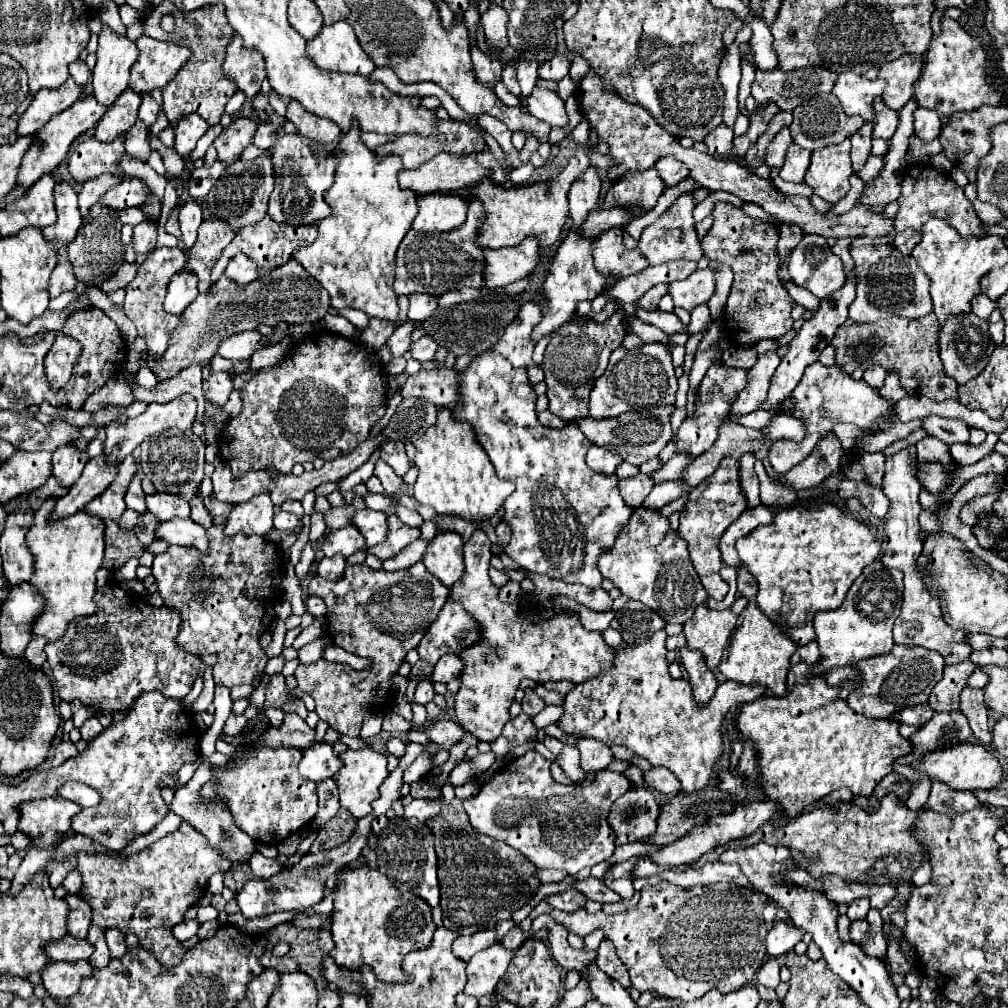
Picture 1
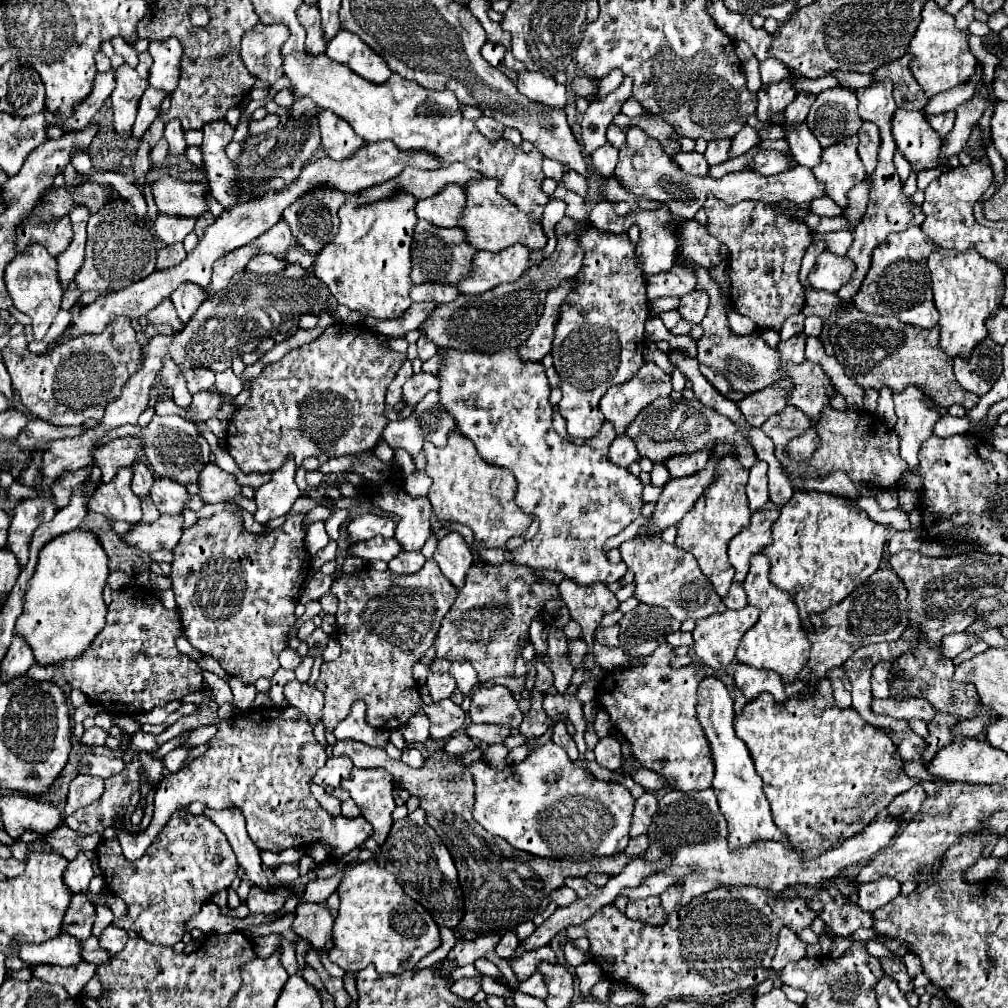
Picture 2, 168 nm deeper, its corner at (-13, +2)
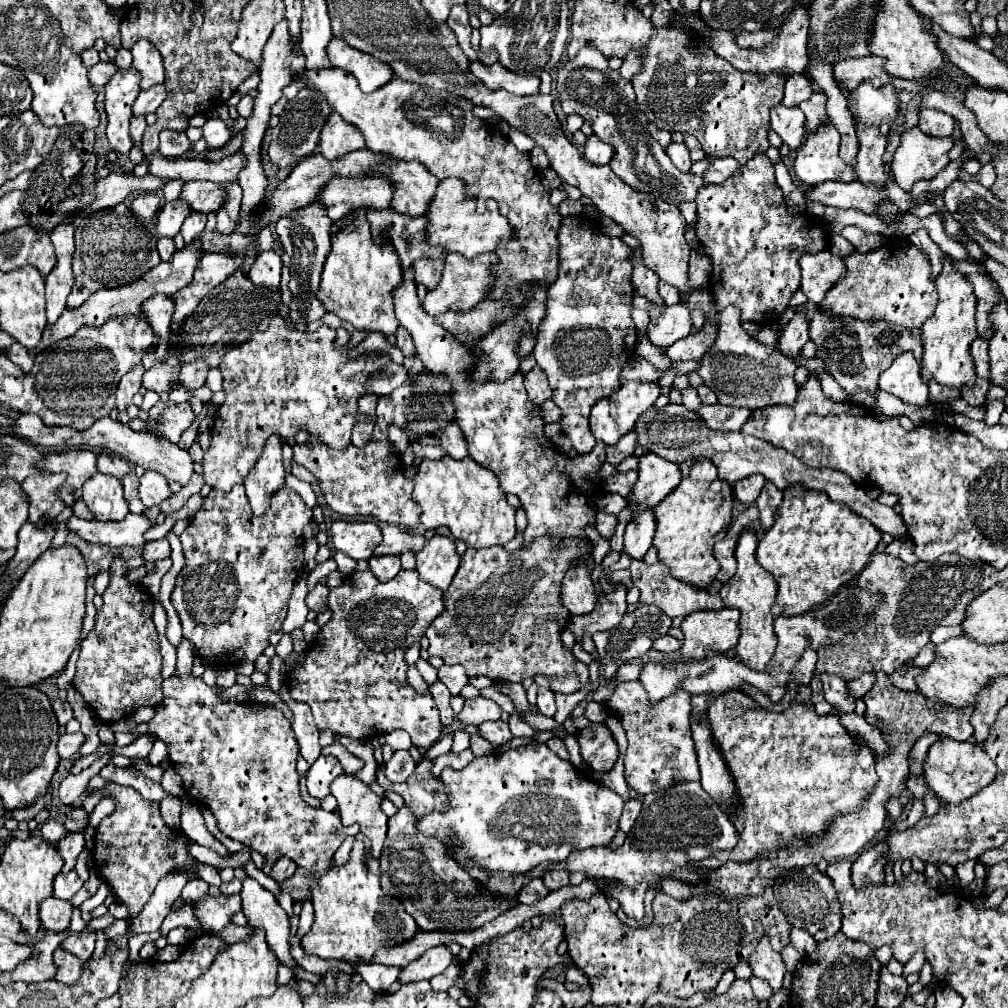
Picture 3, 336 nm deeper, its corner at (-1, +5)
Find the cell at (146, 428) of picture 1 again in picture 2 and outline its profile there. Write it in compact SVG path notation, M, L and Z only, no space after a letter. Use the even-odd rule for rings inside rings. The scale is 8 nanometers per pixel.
M117 438L105 446L99 446L93 450L93 462L95 466L101 468L101 482L109 482L115 472L123 466L131 466L141 452L139 440L137 438Z

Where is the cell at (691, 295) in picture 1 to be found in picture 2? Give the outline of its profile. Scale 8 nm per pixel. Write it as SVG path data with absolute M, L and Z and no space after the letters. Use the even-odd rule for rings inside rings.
M691 292L687 296L683 296L679 300L679 306L677 306L677 312L681 314L681 318L685 322L691 322L691 324L701 324L701 320L705 318L707 314L707 294L703 292Z

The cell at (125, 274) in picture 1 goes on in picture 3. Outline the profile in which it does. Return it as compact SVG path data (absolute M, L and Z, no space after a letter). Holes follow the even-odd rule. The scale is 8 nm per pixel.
M161 237L161 239L157 241L157 251L159 251L161 261L167 261L167 259L175 253L175 243L173 243L173 239L169 239L169 237Z

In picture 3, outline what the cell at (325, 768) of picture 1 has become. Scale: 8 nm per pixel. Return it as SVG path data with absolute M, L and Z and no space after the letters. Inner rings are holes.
M321 755L307 771L307 791L311 797L323 799L329 793L329 785L335 777L343 775L343 767L337 757Z

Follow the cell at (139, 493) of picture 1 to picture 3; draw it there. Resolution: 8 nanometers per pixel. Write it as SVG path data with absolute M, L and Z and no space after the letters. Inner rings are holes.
M101 453L99 455L99 459L97 459L97 469L101 471L101 473L111 473L111 475L115 475L117 479L123 479L129 471L131 471L131 463L127 463L127 461L123 461L119 455L115 455L115 453Z

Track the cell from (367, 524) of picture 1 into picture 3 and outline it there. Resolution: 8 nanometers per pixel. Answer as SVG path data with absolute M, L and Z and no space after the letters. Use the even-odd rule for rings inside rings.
M333 521L331 525L331 541L333 547L347 553L353 559L369 559L371 551L379 545L381 541L381 529L373 521L361 521L361 523L351 523L351 521Z

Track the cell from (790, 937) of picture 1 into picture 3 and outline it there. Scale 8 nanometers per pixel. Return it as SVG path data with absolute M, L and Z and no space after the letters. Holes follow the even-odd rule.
M761 937L755 953L749 957L749 965L753 969L753 975L759 979L765 979L773 991L781 989L783 983L783 975L785 975L785 963L781 953L775 953L775 949L771 949L769 937Z

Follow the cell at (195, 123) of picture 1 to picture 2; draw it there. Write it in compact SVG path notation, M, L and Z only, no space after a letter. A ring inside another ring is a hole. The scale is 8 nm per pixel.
M225 120L209 122L203 126L205 138L201 144L211 194L225 210L231 210L241 194L237 186L239 176L235 172L237 164L225 154L227 144L233 140L233 132L233 126L229 126Z

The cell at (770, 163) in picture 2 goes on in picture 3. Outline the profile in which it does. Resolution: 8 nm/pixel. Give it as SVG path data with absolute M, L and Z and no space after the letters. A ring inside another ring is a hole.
M717 157L711 159L711 167L707 169L707 173L703 175L705 185L711 183L723 183L727 177L731 177L735 171L739 169L739 163L733 157Z

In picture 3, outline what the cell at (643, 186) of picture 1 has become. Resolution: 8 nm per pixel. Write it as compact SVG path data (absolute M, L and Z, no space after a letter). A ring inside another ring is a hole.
M631 249L631 257L629 257L633 271L631 271L631 285L635 287L635 293L645 295L647 299L651 299L653 303L657 303L661 309L665 307L665 303L659 299L657 293L657 285L659 285L659 277L655 277L655 273L651 273L651 269L647 269L647 265L643 265L643 255L637 249Z

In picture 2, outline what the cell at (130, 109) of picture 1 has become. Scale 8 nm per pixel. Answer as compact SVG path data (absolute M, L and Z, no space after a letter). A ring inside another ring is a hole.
M147 88L141 104L139 104L139 112L137 112L137 120L133 124L133 138L141 138L145 134L145 130L151 126L151 122L157 118L159 110L161 110L161 102L167 98L167 92L155 90L155 88Z

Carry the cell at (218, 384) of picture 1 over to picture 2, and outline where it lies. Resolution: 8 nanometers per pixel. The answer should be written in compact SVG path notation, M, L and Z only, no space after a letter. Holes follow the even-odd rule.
M197 392L193 394L193 402L189 404L189 420L191 422L207 422L209 418L213 418L221 406L221 396L219 394L211 394L207 392Z

